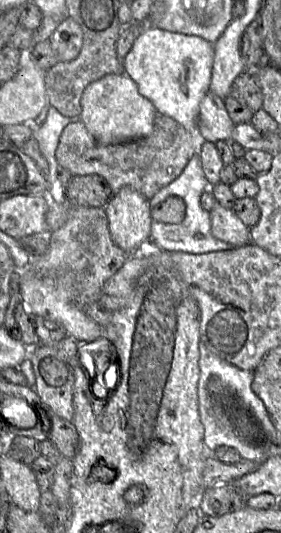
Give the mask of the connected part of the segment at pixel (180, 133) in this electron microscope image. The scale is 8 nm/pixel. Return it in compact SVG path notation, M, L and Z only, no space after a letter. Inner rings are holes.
M158 113L154 120L153 132L149 136L115 145L98 143L80 119L74 120L63 129L55 158L60 166L68 169L73 175L97 174L103 177L108 182L113 195L122 187L129 186L149 200L181 174L194 154L195 137L173 118Z

